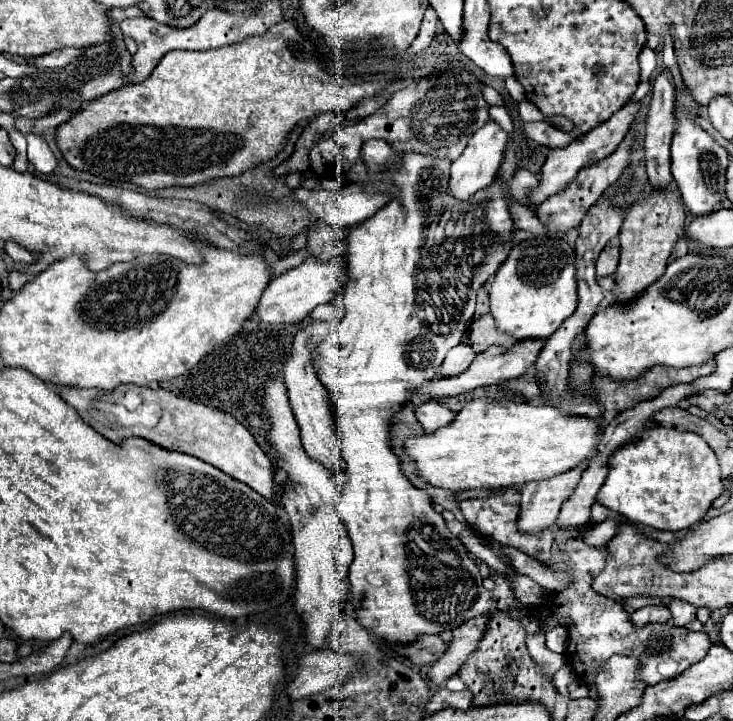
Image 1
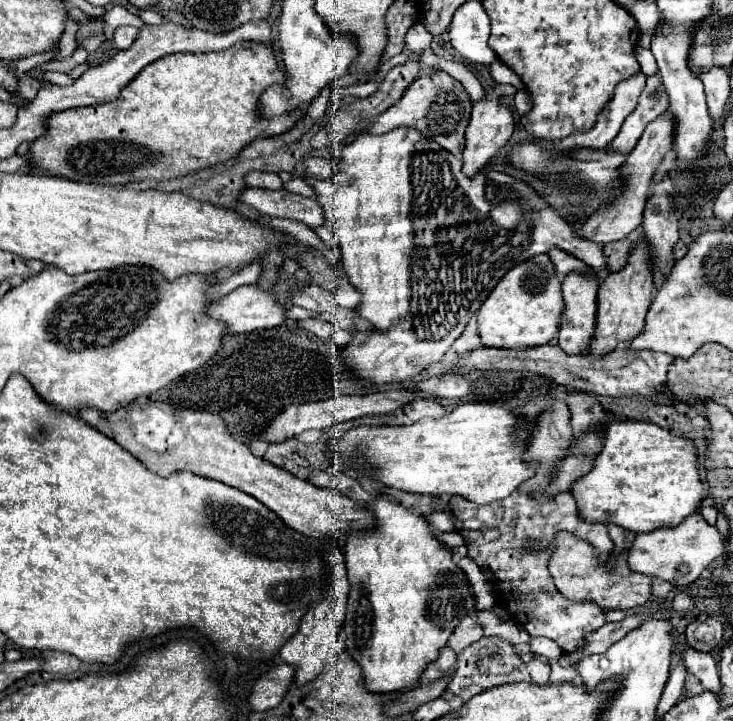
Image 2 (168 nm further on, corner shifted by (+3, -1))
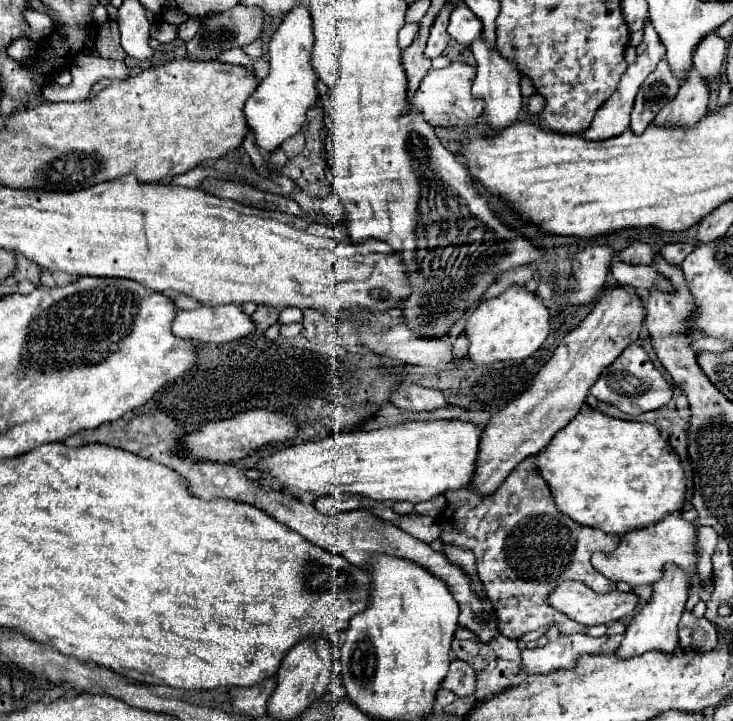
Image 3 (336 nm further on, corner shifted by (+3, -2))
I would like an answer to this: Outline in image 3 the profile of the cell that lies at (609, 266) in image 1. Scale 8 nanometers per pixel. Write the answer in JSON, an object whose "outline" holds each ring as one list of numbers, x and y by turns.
{"outline":[[632,242,620,252,620,260,626,264,652,264,656,248,646,242]]}

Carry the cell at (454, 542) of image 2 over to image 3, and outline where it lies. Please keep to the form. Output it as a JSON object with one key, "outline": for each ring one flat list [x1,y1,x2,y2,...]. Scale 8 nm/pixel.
{"outline":[[406,516,398,522,398,526,404,530,404,532,410,532,412,536,416,536,418,540,424,540,424,542,432,542,436,538,440,538,440,528,436,524,434,518,426,518,426,516]]}

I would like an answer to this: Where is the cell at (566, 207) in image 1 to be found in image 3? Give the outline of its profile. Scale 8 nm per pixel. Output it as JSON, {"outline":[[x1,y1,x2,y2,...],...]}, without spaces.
{"outline":[[660,60,656,70,644,80,638,90,630,130,634,134,642,134,654,120,654,116,662,110,662,106,666,106,666,102,670,102,678,94,678,88,680,82,672,76,666,60]]}

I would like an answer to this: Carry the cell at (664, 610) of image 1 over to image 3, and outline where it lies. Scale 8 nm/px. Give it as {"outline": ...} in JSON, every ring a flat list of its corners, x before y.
{"outline":[[572,634,560,636,554,642,544,644,542,648,526,648,522,650,522,666,526,674,548,674,554,670,572,670,580,656,598,654,602,644,606,644,610,636,588,636,588,634]]}

